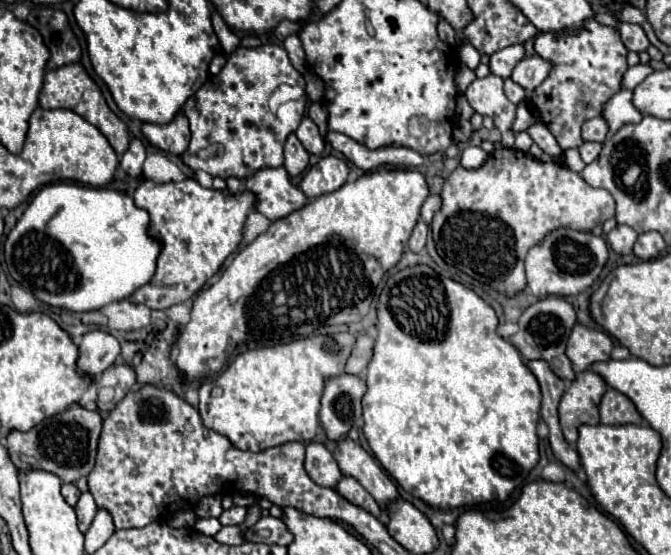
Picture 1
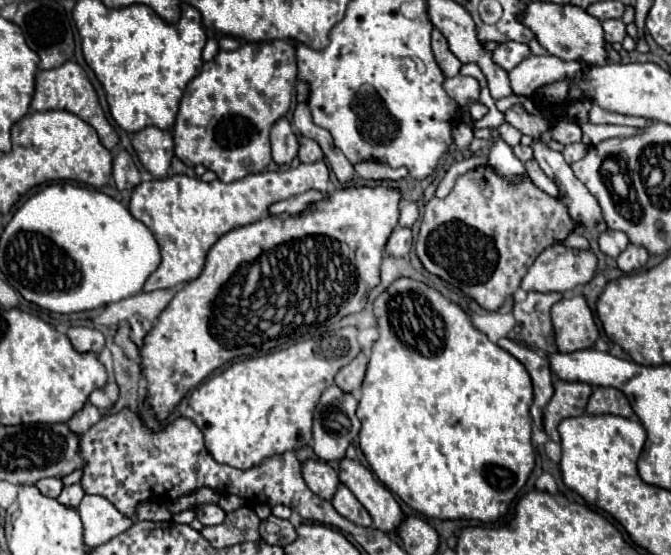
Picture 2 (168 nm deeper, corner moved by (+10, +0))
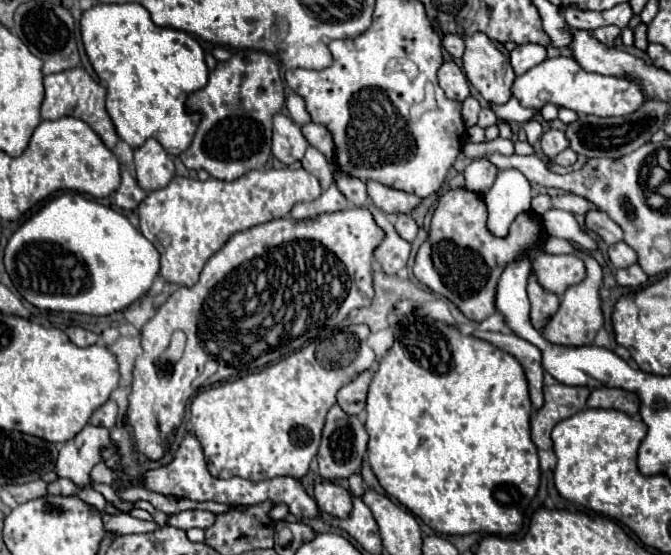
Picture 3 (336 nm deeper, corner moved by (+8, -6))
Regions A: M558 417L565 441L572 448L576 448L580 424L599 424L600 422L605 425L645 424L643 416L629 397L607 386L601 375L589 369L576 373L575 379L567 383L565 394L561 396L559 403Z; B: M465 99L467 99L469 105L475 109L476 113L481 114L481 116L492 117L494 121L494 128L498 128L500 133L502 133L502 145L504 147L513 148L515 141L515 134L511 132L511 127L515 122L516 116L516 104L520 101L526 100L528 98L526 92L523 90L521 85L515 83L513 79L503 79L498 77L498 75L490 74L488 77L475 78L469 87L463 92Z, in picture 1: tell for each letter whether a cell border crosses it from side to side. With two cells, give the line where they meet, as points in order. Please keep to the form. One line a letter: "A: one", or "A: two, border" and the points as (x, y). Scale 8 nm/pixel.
A: two, border (608, 386), (597, 408), (600, 421)
B: two, border (504, 80), (504, 94), (515, 104)

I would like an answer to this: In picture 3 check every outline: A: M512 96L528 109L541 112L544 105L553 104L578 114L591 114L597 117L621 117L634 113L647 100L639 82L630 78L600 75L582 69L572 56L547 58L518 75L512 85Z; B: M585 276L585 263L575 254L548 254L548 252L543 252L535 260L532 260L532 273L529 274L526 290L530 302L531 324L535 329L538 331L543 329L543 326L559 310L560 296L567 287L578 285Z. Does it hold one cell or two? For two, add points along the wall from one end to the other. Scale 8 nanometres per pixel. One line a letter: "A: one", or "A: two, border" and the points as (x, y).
A: one
B: two, border (532, 272), (545, 288), (559, 296)

